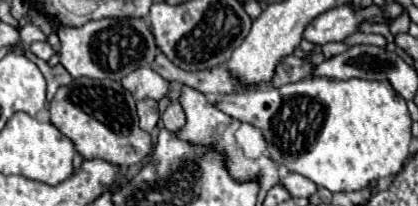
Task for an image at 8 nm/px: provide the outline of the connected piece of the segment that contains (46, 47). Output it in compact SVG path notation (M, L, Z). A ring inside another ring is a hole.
M41 41L41 43L31 43L29 45L29 49L31 49L31 53L35 53L39 59L43 59L43 61L47 61L49 57L53 57L55 55L55 49L47 43L47 41Z

